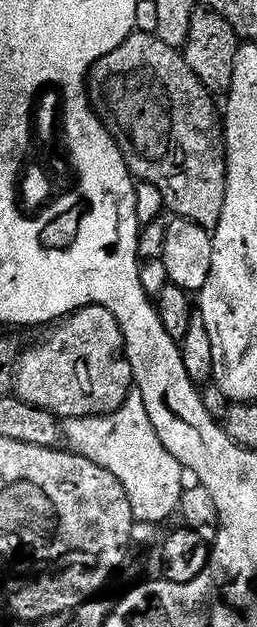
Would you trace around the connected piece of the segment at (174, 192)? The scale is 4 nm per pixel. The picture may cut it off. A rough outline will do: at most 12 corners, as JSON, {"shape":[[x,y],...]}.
{"shape":[[134,32],[88,74],[133,179],[215,230],[222,118],[183,53]]}

